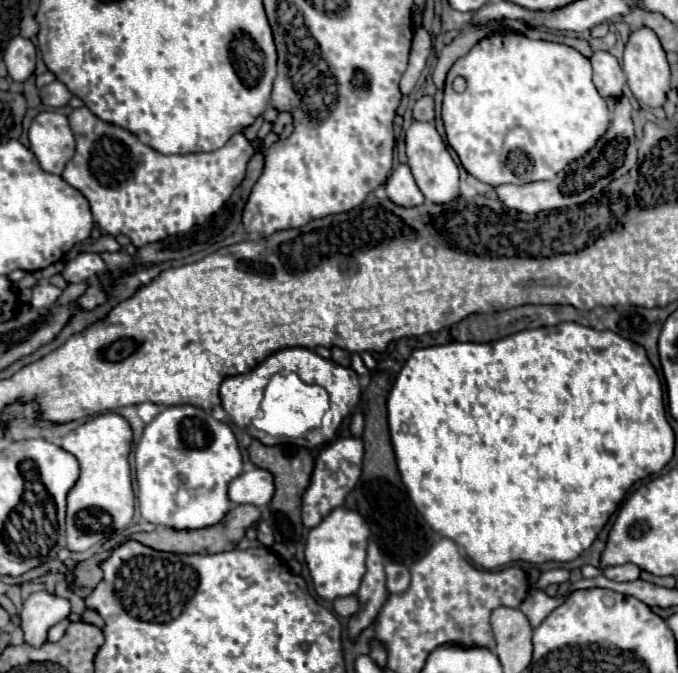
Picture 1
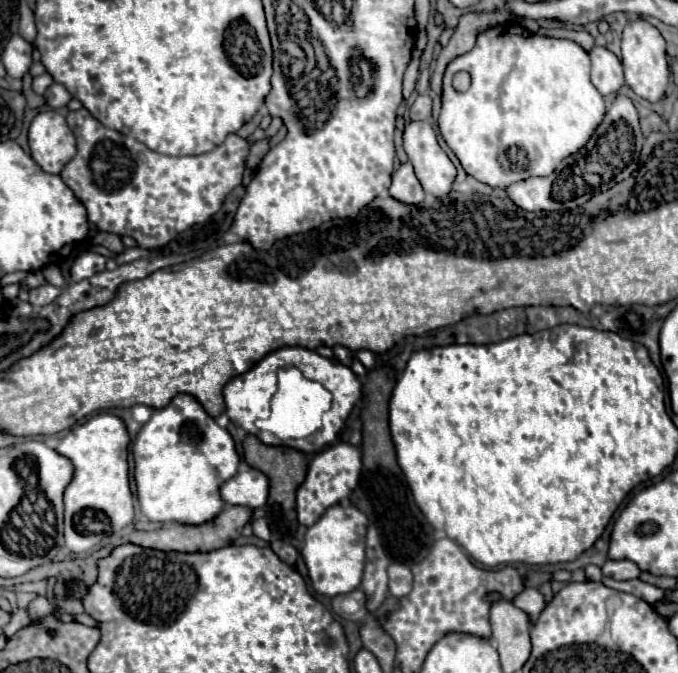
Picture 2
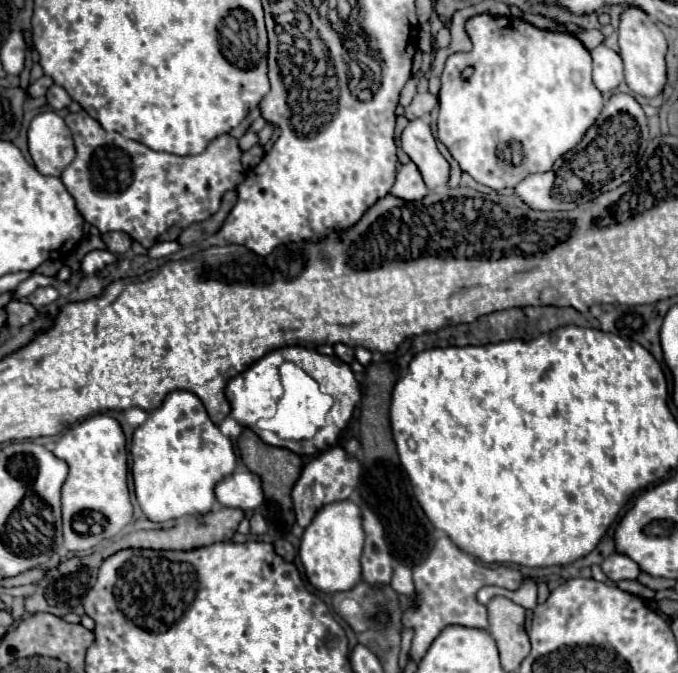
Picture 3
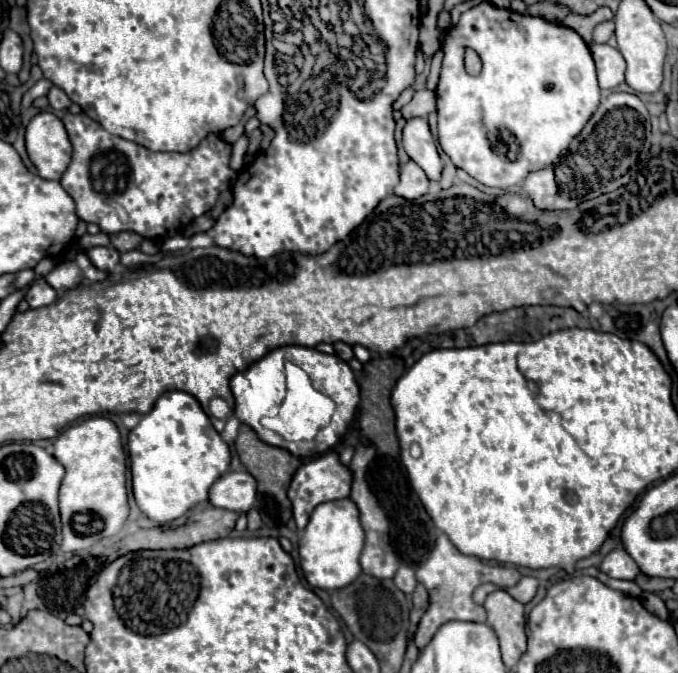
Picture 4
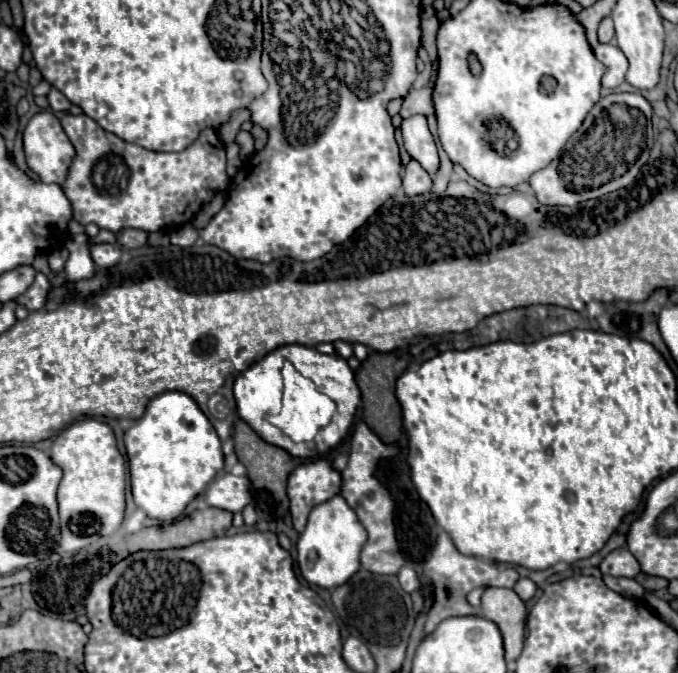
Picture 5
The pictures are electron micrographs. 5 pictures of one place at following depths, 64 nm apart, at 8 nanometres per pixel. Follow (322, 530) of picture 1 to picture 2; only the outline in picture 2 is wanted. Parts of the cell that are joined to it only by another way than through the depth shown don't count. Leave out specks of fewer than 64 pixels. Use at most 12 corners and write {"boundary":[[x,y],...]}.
{"boundary":[[336,504],[302,556],[322,596],[360,586],[370,520]]}

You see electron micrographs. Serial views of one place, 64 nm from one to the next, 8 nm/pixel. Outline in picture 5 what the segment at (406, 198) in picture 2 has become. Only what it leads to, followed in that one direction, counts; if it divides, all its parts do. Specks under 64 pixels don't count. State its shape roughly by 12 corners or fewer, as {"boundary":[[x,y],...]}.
{"boundary":[[416,160],[404,168],[402,188],[408,196],[432,188],[432,178]]}

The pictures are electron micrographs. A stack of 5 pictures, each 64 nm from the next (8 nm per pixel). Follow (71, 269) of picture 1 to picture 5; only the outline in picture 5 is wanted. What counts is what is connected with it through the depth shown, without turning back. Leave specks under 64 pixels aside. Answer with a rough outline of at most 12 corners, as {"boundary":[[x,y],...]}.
{"boundary":[[90,244],[96,266],[112,268],[122,256],[118,244]]}

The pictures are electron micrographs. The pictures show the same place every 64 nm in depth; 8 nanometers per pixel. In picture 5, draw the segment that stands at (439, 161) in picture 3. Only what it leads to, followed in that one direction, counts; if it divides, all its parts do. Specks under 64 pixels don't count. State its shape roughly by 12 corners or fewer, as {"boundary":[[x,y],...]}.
{"boundary":[[424,116],[402,120],[404,148],[434,176],[438,152]]}

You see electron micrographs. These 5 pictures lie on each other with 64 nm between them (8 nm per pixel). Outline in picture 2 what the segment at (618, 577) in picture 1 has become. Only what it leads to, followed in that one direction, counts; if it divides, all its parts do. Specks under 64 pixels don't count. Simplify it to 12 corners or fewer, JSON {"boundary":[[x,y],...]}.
{"boundary":[[606,560],[602,574],[634,580],[640,568],[630,560]]}

